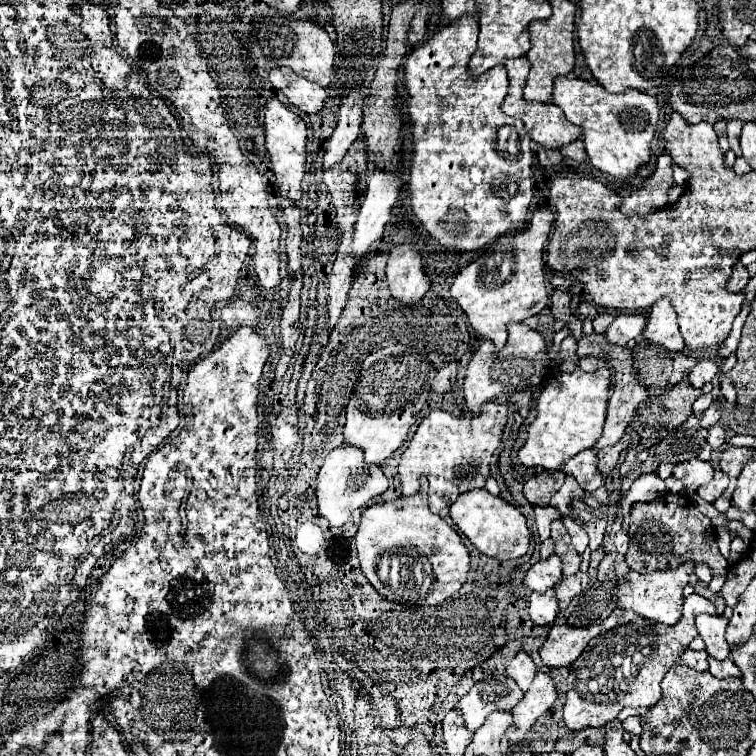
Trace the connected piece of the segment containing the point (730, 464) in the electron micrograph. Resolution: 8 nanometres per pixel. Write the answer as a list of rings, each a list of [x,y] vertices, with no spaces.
[[[729,447],[727,451],[721,453],[721,471],[731,479],[727,491],[723,493],[727,499],[731,499],[733,491],[735,491],[737,477],[741,473],[743,465],[747,463],[747,457],[751,457],[751,455],[755,455],[755,451],[749,447]]]

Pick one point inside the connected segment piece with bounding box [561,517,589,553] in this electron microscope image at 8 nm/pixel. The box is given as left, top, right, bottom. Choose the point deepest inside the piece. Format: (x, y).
(578, 536)

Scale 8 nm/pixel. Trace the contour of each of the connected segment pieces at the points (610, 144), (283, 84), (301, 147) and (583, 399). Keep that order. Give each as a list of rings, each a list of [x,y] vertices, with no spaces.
[[[575,77],[555,79],[553,103],[563,109],[565,117],[583,127],[585,149],[593,167],[615,179],[629,179],[651,159],[651,139],[659,123],[659,105],[655,97],[629,89],[625,93],[607,93],[601,85],[593,85]]]
[[[287,67],[273,69],[269,73],[269,81],[275,91],[285,95],[285,99],[303,113],[321,113],[321,109],[325,107],[327,91],[317,83],[299,77]]]
[[[273,97],[273,99],[269,99],[267,111],[265,111],[265,131],[269,135],[267,151],[271,153],[273,167],[293,167],[293,203],[295,203],[295,199],[301,201],[301,183],[303,183],[303,175],[305,175],[305,157],[307,157],[305,121],[291,109],[287,109],[277,97]]]
[[[577,367],[573,375],[555,371],[539,397],[537,419],[529,427],[525,445],[519,449],[519,461],[527,467],[543,467],[547,471],[559,471],[563,463],[567,463],[567,459],[575,457],[585,449],[591,449],[603,433],[609,387],[611,387],[609,369],[597,369],[593,373],[585,373]]]

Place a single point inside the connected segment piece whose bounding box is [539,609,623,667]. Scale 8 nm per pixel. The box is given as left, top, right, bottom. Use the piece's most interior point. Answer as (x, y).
(565, 643)

